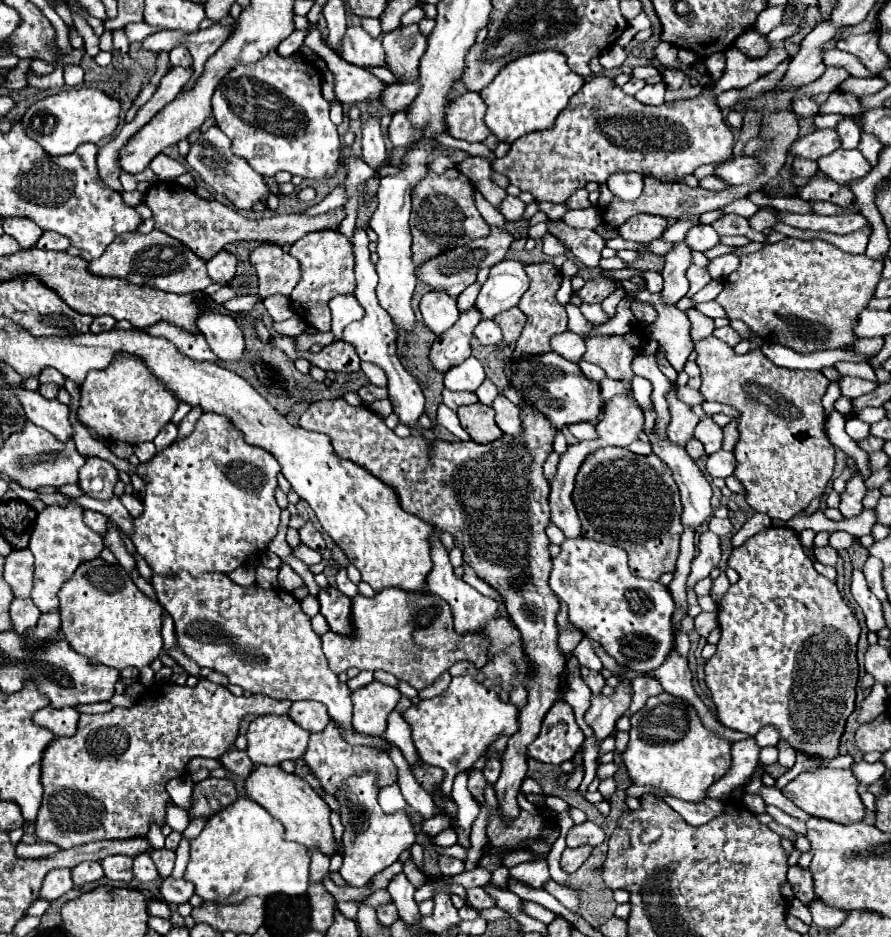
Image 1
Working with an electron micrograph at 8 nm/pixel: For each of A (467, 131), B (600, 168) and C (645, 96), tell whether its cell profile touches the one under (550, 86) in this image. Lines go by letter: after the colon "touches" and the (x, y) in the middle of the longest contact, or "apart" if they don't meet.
A: touches (485, 112)
B: touches (555, 118)
C: apart

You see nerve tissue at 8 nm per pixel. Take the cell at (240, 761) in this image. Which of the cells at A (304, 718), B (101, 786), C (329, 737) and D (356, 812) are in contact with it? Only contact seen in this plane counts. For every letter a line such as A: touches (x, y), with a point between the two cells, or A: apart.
A: apart
B: touches (226, 751)
C: apart
D: apart

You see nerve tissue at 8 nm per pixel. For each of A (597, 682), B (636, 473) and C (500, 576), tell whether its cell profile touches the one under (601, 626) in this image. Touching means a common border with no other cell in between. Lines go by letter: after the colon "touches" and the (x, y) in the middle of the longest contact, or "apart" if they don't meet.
A: apart
B: touches (627, 556)
C: touches (548, 582)

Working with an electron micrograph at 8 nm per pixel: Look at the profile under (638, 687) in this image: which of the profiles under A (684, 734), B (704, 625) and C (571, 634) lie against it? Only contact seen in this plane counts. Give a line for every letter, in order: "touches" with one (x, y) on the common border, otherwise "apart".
A: touches (646, 701)
B: apart
C: apart

